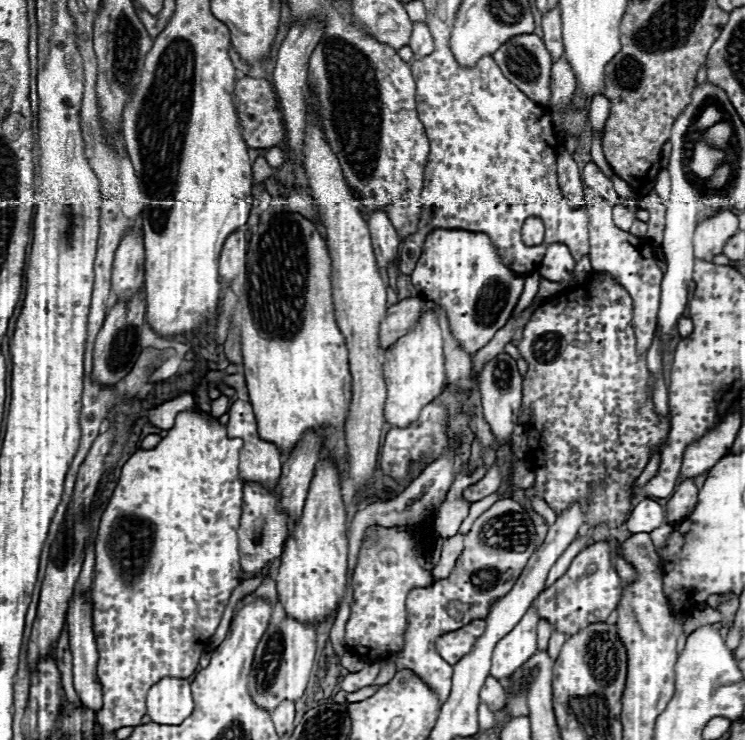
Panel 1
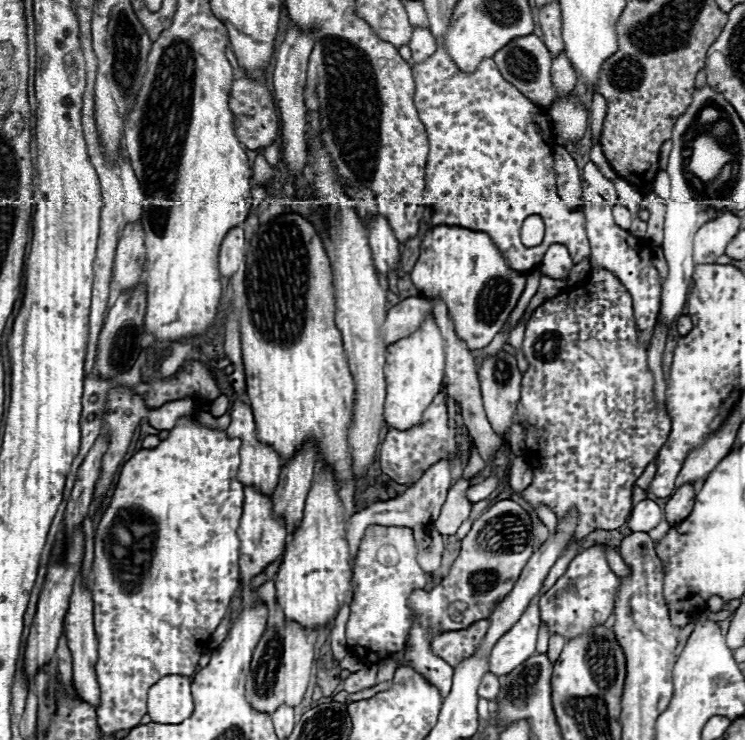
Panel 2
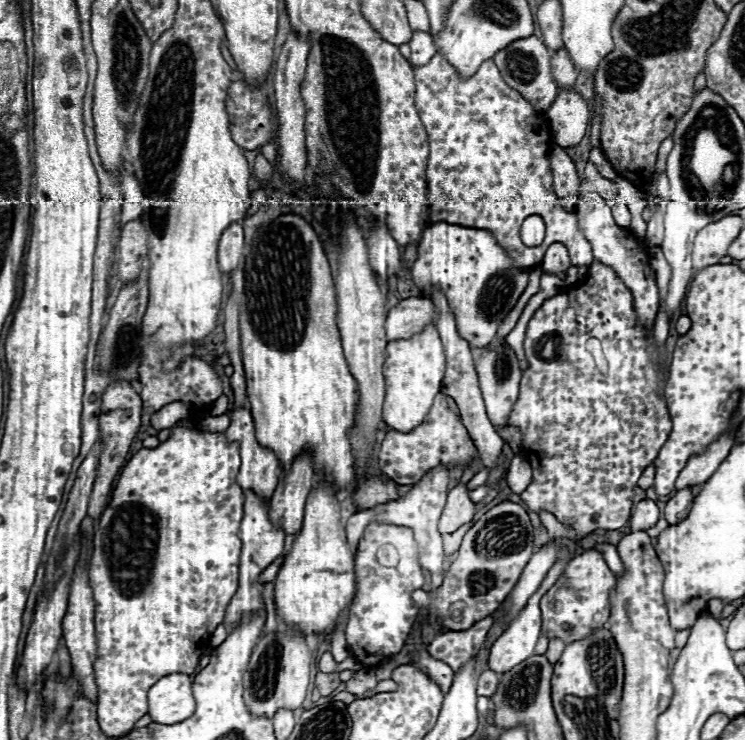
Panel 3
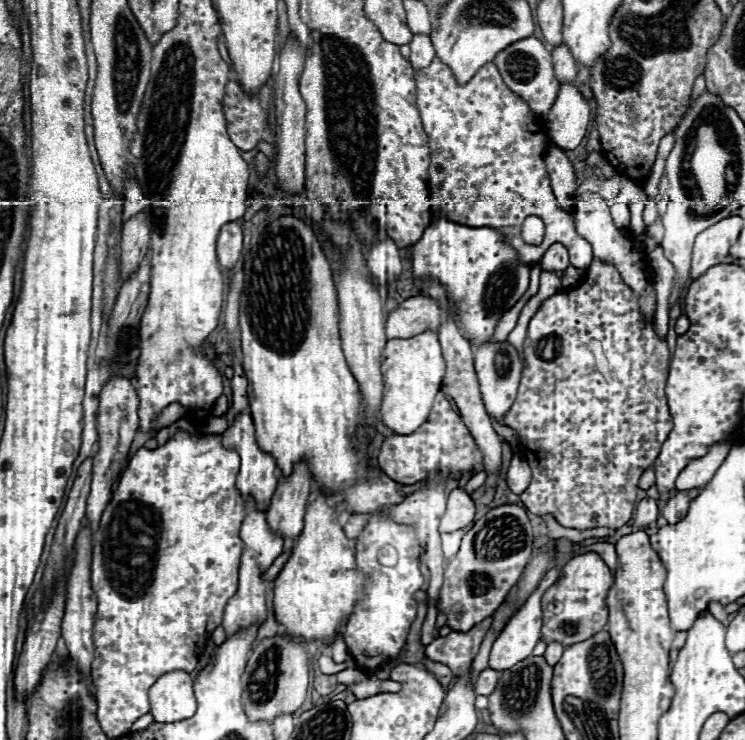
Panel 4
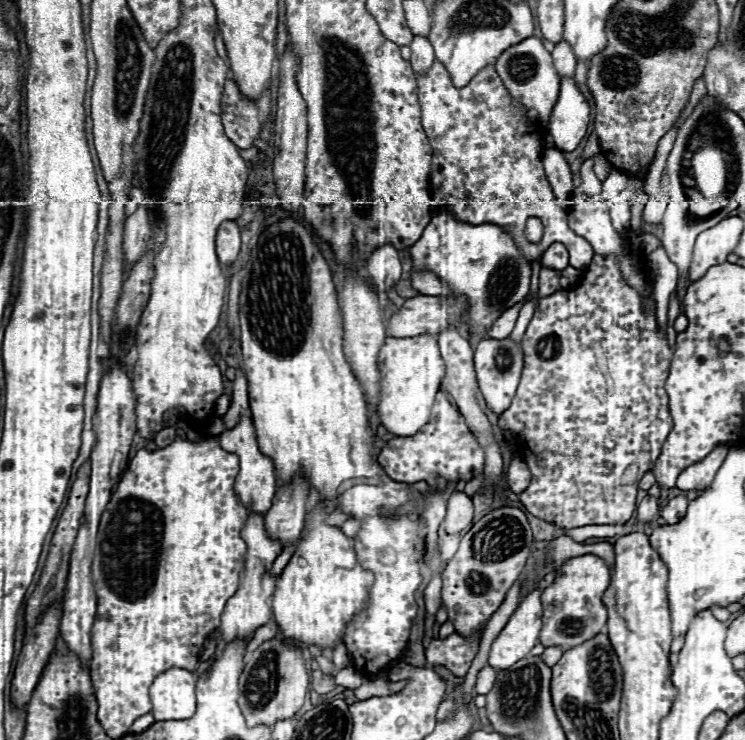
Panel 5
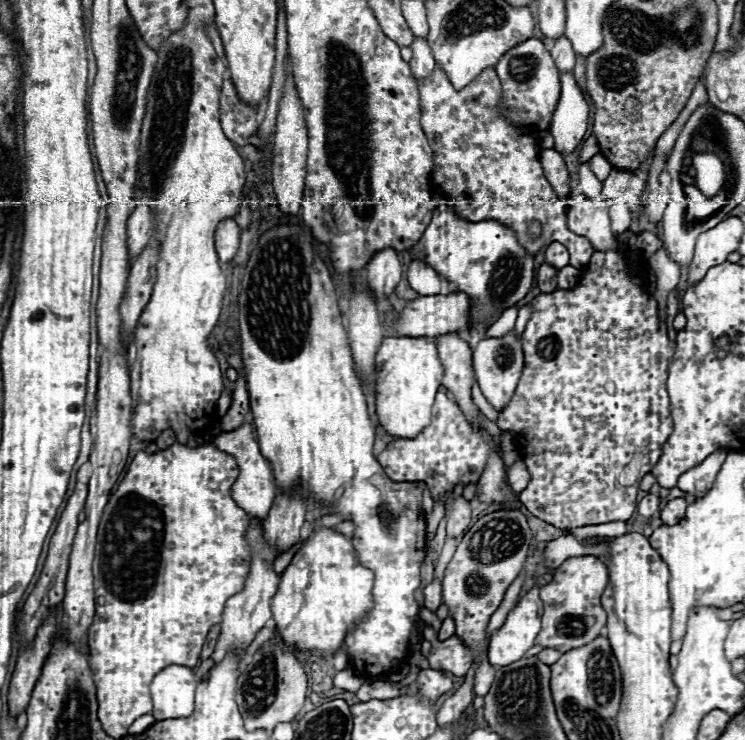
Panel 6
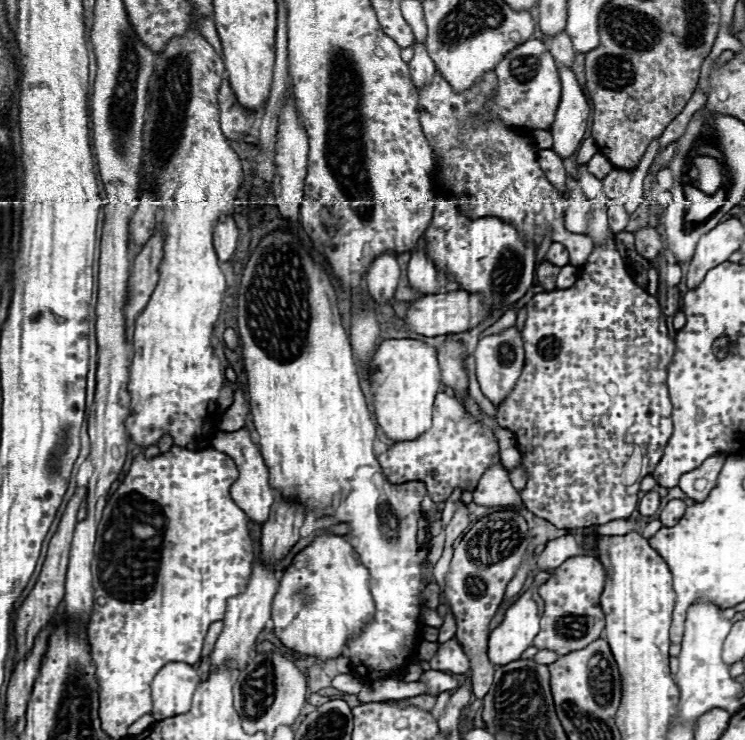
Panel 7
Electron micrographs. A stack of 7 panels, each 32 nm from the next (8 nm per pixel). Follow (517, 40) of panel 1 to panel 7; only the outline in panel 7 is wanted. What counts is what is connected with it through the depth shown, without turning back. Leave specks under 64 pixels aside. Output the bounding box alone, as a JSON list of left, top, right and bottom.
[488,40,560,130]

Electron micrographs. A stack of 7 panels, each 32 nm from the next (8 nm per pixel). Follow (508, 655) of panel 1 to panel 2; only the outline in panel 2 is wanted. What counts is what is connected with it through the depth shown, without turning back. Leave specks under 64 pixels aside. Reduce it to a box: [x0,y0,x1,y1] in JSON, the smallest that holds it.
[490,596,540,676]

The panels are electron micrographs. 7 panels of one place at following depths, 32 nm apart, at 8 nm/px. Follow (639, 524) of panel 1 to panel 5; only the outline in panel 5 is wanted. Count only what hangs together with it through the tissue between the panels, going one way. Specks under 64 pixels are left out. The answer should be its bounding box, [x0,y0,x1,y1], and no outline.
[636,496,658,524]

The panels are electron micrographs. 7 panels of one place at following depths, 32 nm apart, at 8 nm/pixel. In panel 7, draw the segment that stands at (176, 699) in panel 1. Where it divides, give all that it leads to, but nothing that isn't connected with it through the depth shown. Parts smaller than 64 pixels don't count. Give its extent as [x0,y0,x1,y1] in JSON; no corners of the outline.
[152,662,200,720]

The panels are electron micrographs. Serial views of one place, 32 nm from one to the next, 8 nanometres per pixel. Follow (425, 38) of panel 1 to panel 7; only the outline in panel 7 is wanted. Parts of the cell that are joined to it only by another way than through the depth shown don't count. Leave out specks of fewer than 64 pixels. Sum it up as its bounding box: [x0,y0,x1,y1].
[410,42,436,90]

